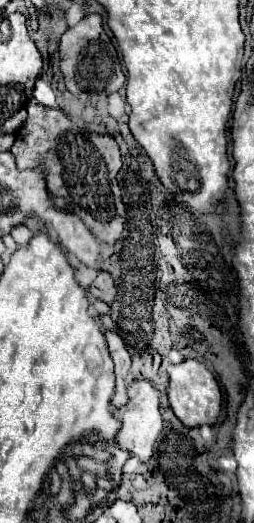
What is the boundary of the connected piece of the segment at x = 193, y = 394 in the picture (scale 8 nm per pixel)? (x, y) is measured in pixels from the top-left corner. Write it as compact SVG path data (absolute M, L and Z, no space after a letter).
M184 360L176 366L170 366L168 376L170 376L168 400L174 414L182 420L182 424L188 428L198 428L202 424L214 426L222 410L222 392L214 374L198 360Z

